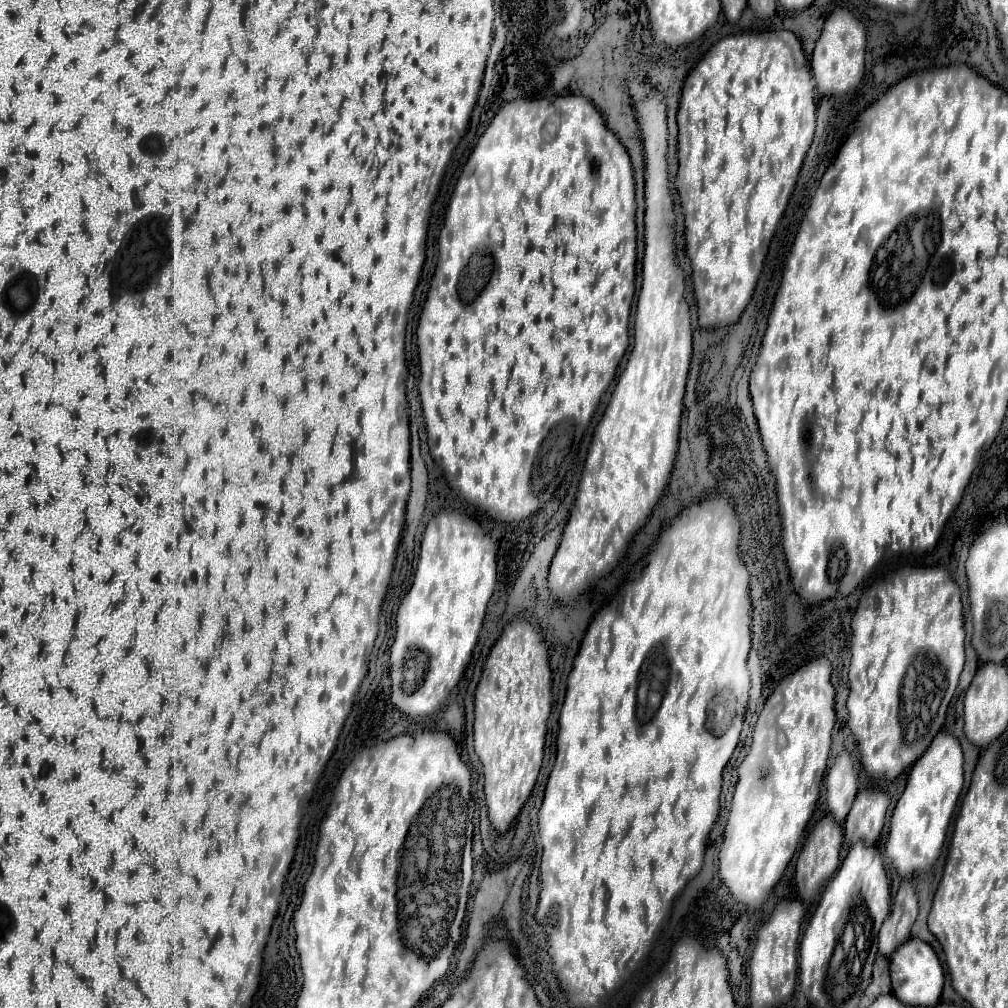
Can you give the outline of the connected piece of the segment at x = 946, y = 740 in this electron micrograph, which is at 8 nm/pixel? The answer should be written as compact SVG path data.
M941 731L935 735L931 747L923 753L923 759L915 763L909 773L907 787L893 811L889 839L887 839L887 857L901 879L927 873L941 855L941 847L947 837L951 817L955 813L959 795L963 789L963 751L959 741Z

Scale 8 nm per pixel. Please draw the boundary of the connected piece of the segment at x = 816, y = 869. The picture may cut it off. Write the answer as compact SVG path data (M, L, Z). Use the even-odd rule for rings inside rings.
M829 815L823 817L815 827L813 831L807 835L805 839L805 845L799 853L799 859L797 859L797 873L795 873L795 883L797 883L797 893L803 901L811 903L815 901L823 887L827 885L827 881L833 877L833 873L837 871L839 867L839 849L841 849L841 843L843 843L843 831L839 827L839 823L835 823L835 819L831 819Z

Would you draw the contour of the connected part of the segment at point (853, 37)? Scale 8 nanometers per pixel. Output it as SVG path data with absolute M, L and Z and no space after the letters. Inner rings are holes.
M835 9L827 17L811 59L811 71L821 95L845 95L861 83L865 75L865 45L865 27L849 9Z

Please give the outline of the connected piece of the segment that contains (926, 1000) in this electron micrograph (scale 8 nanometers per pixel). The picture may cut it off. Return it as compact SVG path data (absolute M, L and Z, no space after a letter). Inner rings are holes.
M909 939L891 955L891 981L893 981L893 993L899 1001L903 1001L907 1007L933 1007L939 1003L941 991L943 991L943 967L939 963L937 953L921 939Z

